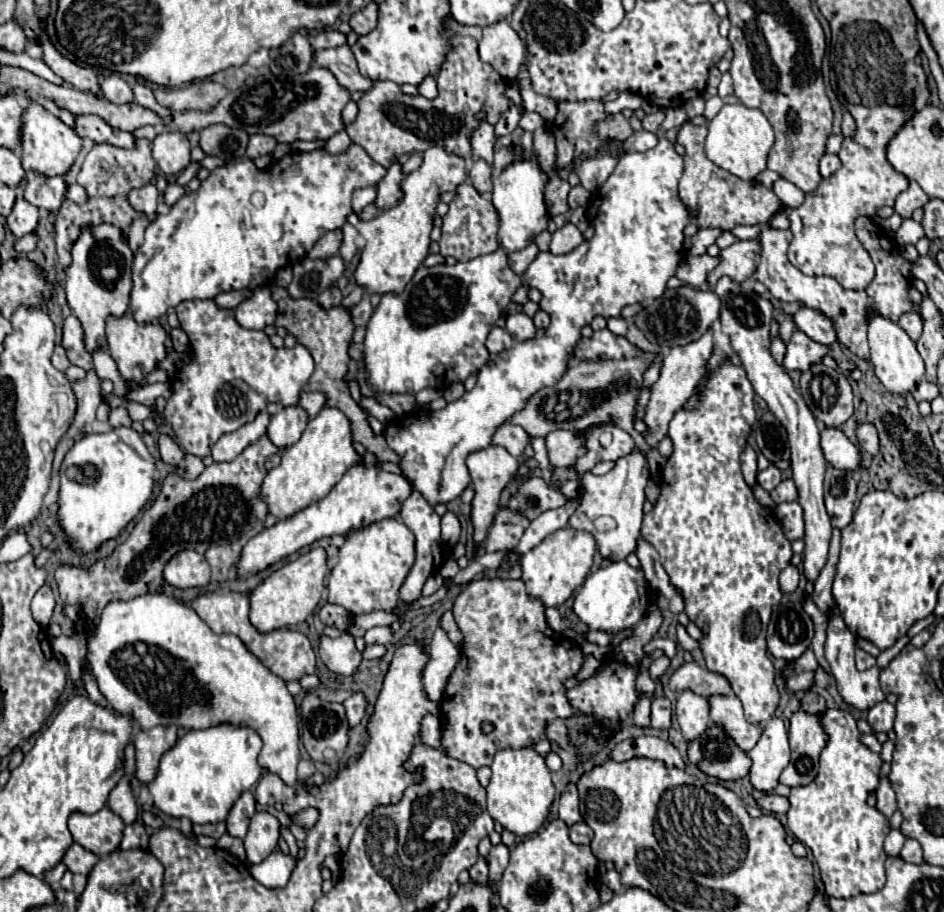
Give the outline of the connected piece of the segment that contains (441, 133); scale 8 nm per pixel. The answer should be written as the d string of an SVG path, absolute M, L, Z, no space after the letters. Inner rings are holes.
M460 35L450 37L450 53L446 53L446 61L442 63L442 69L438 71L436 81L438 81L436 99L426 99L422 95L404 95L396 83L376 81L374 87L370 91L366 91L364 97L358 101L358 117L350 125L346 125L346 133L350 135L350 139L356 145L360 145L382 167L390 167L390 163L400 159L402 155L424 153L426 149L438 147L438 145L442 145L450 155L464 157L466 161L472 159L470 137L472 137L474 129L482 123L480 119L476 119L476 115L480 111L484 111L486 113L484 121L488 121L490 125L498 123L500 115L512 107L512 101L504 95L508 81L502 75L498 75L490 65L480 61L476 39L460 37Z

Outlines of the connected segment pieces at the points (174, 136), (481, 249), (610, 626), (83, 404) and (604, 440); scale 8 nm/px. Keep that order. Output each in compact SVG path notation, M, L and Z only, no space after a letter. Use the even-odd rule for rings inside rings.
M158 133L152 155L166 177L176 177L190 165L190 143L184 133Z
M470 183L458 185L458 189L454 189L454 199L448 203L448 213L442 217L442 237L438 241L440 255L442 257L452 255L458 261L470 261L478 255L492 253L500 247L496 233L498 215L492 201L484 199Z
M616 561L598 571L590 573L582 585L582 589L574 597L574 613L582 623L592 631L608 631L616 633L622 629L634 627L648 611L648 583L644 579L642 569L630 567L626 561Z
M88 371L86 379L78 381L72 385L74 389L74 395L76 395L76 403L78 403L78 409L76 409L76 415L74 415L74 421L70 425L70 429L64 433L62 441L58 443L56 447L56 453L54 453L54 465L52 465L52 475L58 473L60 469L60 463L66 455L66 451L76 443L80 441L82 437L90 435L92 433L92 423L96 419L96 409L100 405L100 379L96 375L96 371Z
M604 425L592 429L586 445L588 445L588 453L580 457L578 463L574 465L578 473L590 471L600 461L618 461L620 457L626 457L636 449L632 437L616 425Z

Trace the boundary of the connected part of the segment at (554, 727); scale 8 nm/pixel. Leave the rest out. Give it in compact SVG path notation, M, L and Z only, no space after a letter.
M556 719L556 721L552 721L552 723L546 727L546 737L548 737L550 741L556 741L562 749L566 749L566 747L570 745L568 729L566 729L566 725L564 725L562 719Z

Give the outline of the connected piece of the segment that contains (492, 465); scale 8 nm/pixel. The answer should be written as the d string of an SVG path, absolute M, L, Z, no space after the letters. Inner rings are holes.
M486 447L482 451L476 451L472 455L468 455L466 459L466 467L470 471L472 477L472 487L474 487L474 499L472 499L472 509L470 509L470 521L474 525L474 553L476 547L484 543L488 529L494 521L494 515L498 511L498 503L500 503L500 493L504 491L504 487L512 481L512 477L516 475L520 463L516 457L512 457L504 447Z

